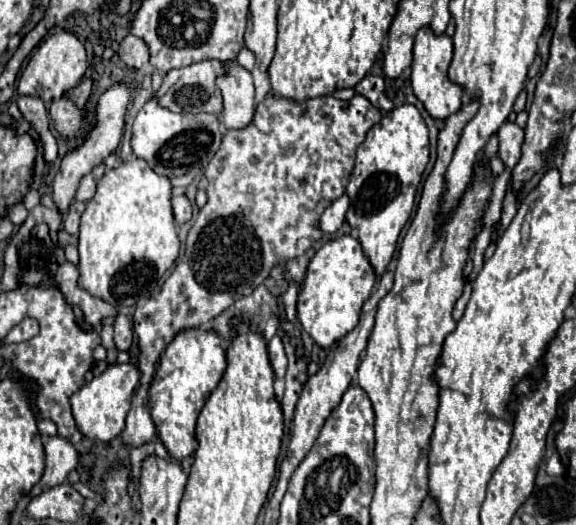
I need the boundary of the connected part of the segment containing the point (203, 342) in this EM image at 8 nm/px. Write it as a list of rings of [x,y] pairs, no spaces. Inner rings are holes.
[[[191,330],[179,332],[175,340],[165,348],[159,370],[149,388],[149,410],[155,422],[159,440],[165,444],[169,456],[177,462],[183,462],[197,450],[195,440],[195,424],[201,408],[205,406],[211,390],[217,388],[223,372],[227,368],[225,350],[221,346],[221,338],[207,330]]]

